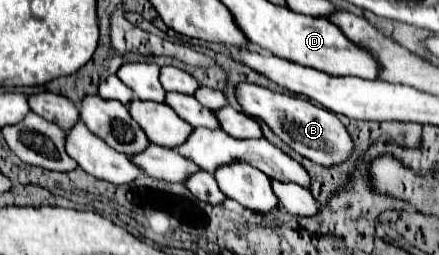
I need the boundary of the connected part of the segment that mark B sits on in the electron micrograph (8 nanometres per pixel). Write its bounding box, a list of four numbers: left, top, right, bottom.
[237,83,355,167]

